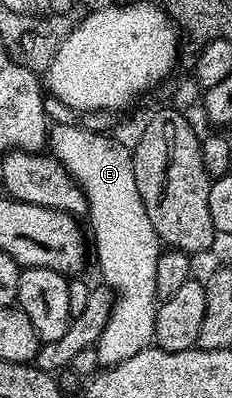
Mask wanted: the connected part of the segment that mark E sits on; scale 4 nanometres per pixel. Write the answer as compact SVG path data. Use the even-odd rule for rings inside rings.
M55 124L48 129L46 144L51 157L69 171L87 197L86 217L91 218L89 234L93 239L93 258L94 261L95 258L99 261L99 270L104 278L102 281L115 296L109 324L105 324L105 332L101 332L95 346L100 367L103 368L129 360L129 356L137 356L137 352L148 349L154 343L157 260L161 253L160 238L145 214L145 207L137 190L136 177L133 174L132 147L110 138L111 136L107 132L89 130L82 124Z

